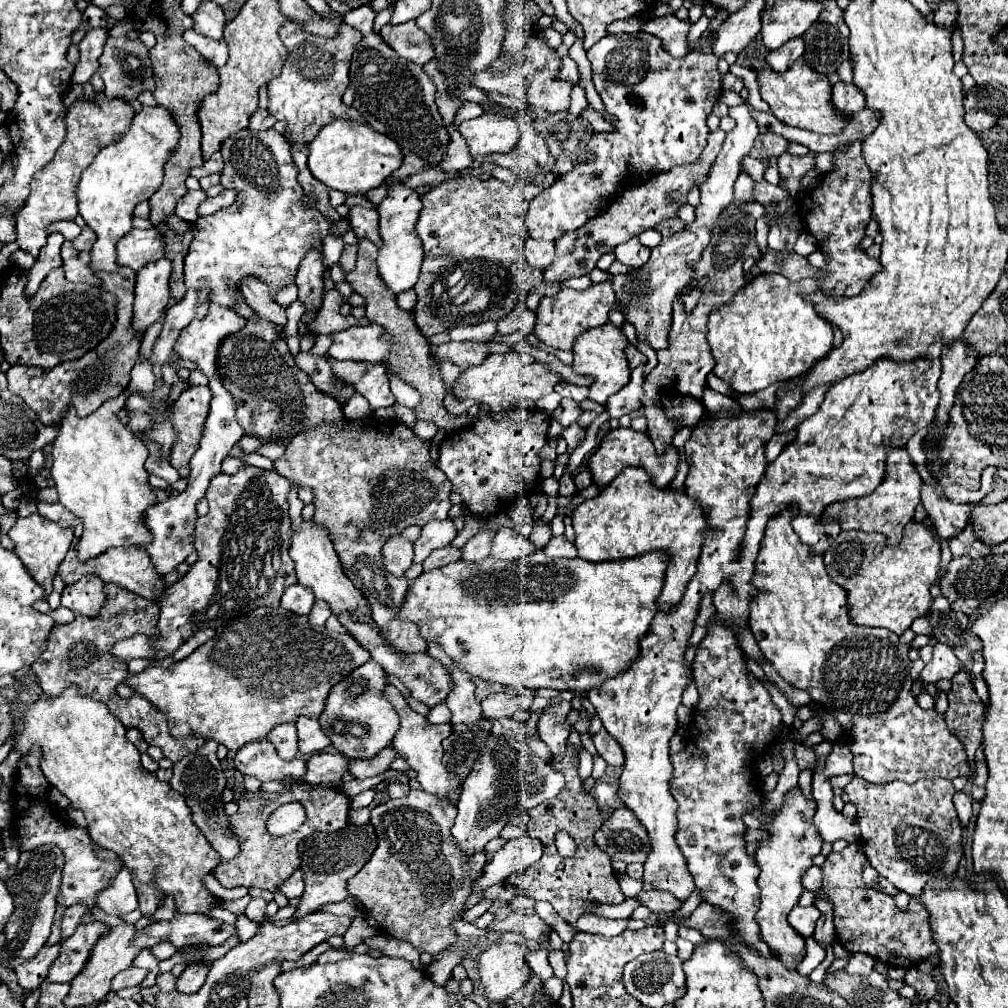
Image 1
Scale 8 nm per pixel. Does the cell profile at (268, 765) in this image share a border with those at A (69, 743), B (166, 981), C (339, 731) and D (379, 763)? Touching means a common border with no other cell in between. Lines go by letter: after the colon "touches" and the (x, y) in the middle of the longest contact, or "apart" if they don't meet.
A: apart
B: apart
C: apart
D: apart

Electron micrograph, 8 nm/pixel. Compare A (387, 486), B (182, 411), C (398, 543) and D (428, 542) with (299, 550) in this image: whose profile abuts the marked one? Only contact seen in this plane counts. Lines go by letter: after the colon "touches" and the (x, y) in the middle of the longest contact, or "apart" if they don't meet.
A: touches (343, 569)
B: apart
C: apart
D: apart

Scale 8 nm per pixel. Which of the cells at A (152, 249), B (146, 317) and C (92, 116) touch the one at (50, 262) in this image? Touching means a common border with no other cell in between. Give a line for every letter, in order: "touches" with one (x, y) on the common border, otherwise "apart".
A: apart
B: apart
C: touches (42, 246)

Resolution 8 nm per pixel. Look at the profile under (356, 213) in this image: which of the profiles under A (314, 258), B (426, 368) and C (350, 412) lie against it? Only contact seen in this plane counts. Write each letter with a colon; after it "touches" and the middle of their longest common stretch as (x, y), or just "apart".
A: apart
B: touches (370, 240)
C: apart

